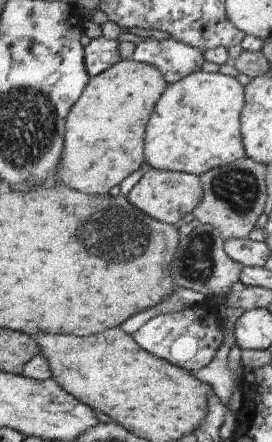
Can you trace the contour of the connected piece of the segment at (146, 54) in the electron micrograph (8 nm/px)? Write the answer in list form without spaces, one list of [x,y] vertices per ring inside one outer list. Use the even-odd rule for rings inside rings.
[[[171,36],[159,40],[143,39],[136,45],[131,59],[155,66],[169,84],[177,83],[191,73],[201,70],[204,62],[201,50],[175,41]]]

